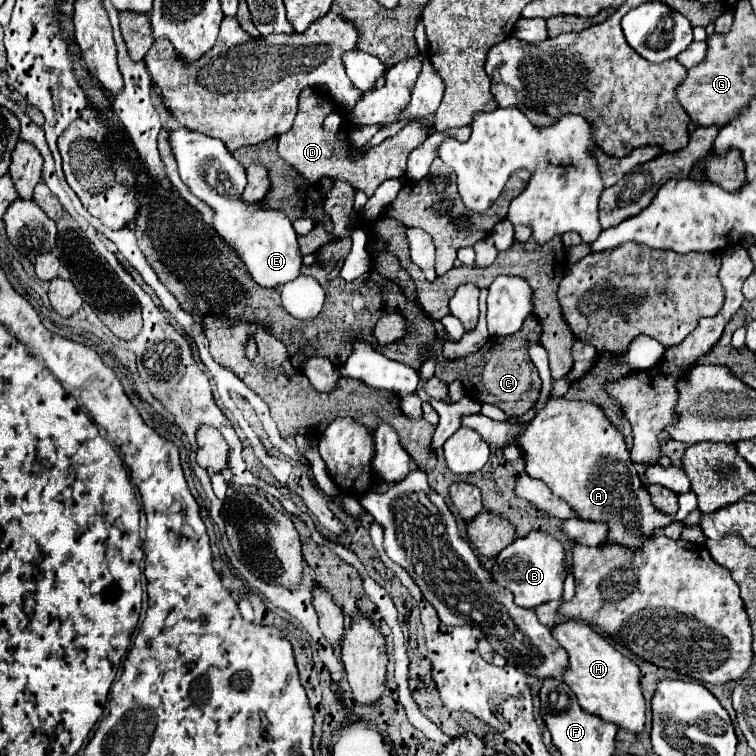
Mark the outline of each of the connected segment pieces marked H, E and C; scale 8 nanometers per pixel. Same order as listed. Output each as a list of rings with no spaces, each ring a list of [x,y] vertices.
[[[564,620],[552,630],[552,636],[568,652],[570,672],[564,676],[564,682],[578,696],[580,706],[604,722],[612,722],[618,728],[640,734],[646,722],[646,698],[640,692],[640,668],[584,622]]]
[[[178,128],[170,130],[168,142],[178,162],[178,174],[182,182],[194,196],[216,210],[214,228],[226,240],[226,244],[236,250],[250,276],[266,288],[276,288],[288,280],[294,280],[302,266],[302,254],[292,222],[282,212],[270,212],[262,204],[246,206],[240,202],[240,194],[246,186],[246,172],[226,150],[222,140]]]
[[[530,314],[522,328],[514,334],[514,336],[492,336],[488,338],[488,342],[474,354],[458,358],[458,360],[444,360],[442,358],[442,340],[436,338],[434,348],[430,352],[438,354],[438,364],[436,364],[436,376],[450,384],[454,380],[462,382],[464,392],[474,398],[480,404],[494,404],[498,406],[506,416],[520,416],[526,414],[540,398],[540,388],[542,388],[542,380],[538,376],[536,366],[532,364],[528,352],[526,352],[526,342],[538,344],[542,336],[542,326],[538,322],[538,318],[534,314]]]

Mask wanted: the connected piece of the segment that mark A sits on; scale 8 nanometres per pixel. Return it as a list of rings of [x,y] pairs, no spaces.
[[[550,396],[544,408],[530,420],[526,432],[518,438],[516,444],[524,450],[524,462],[526,462],[524,470],[530,476],[542,480],[552,490],[554,496],[566,500],[578,518],[604,522],[608,526],[606,544],[618,544],[632,552],[640,552],[644,544],[654,536],[656,528],[662,528],[668,522],[672,522],[668,514],[658,512],[658,508],[652,504],[650,494],[646,492],[634,470],[622,434],[608,422],[604,412],[596,404],[576,402],[576,400],[570,402],[566,398]]]

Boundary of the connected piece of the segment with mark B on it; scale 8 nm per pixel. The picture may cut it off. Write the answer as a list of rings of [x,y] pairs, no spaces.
[[[532,532],[526,538],[514,540],[508,548],[504,548],[496,556],[496,564],[492,568],[494,580],[508,580],[506,588],[514,594],[514,602],[522,608],[536,608],[550,600],[562,598],[562,586],[566,578],[564,568],[564,548],[562,544],[544,532]]]

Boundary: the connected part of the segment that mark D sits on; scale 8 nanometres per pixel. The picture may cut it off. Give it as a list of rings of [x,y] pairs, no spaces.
[[[304,88],[298,98],[298,114],[296,114],[294,126],[286,134],[278,136],[280,158],[288,166],[296,168],[298,174],[312,184],[316,184],[322,176],[332,176],[336,180],[346,180],[352,184],[352,188],[362,190],[366,196],[372,196],[384,180],[404,176],[408,154],[414,148],[418,148],[428,136],[426,132],[422,132],[420,124],[416,120],[412,120],[396,134],[396,138],[386,138],[382,144],[364,152],[364,158],[350,160],[348,154],[350,154],[352,144],[346,140],[346,128],[338,136],[326,136],[322,132],[324,116],[334,110],[336,110],[336,104],[332,102],[332,98],[328,94],[320,94],[316,88]]]

